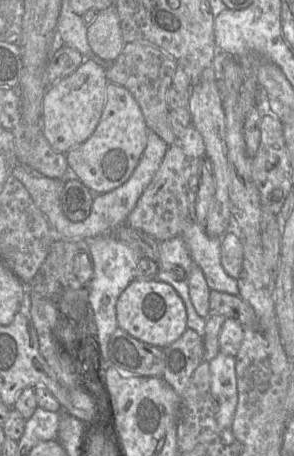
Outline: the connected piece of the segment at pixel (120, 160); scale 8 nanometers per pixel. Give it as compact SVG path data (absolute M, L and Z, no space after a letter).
M108 83L99 124L84 143L66 153L69 169L96 194L110 192L126 183L147 146L148 126L135 97L125 87Z

